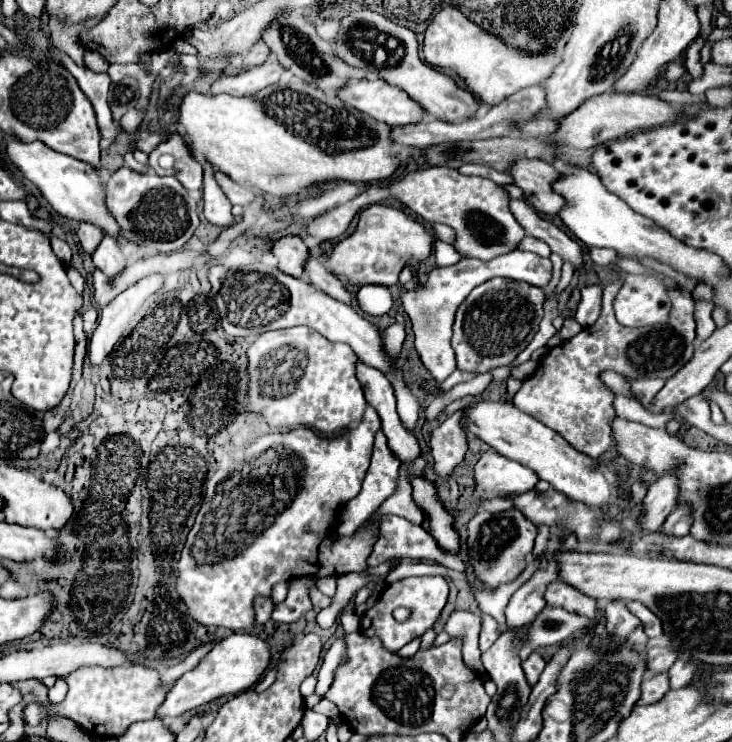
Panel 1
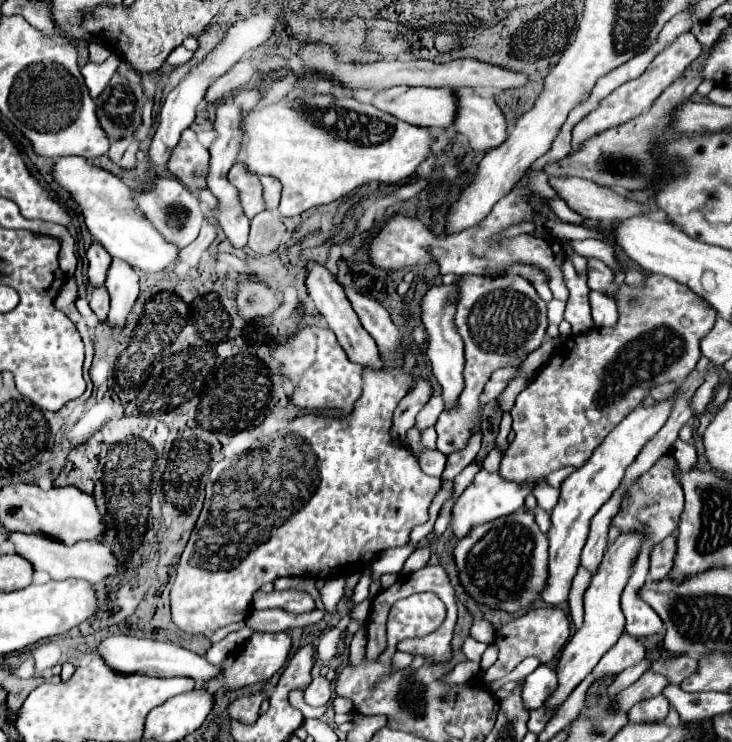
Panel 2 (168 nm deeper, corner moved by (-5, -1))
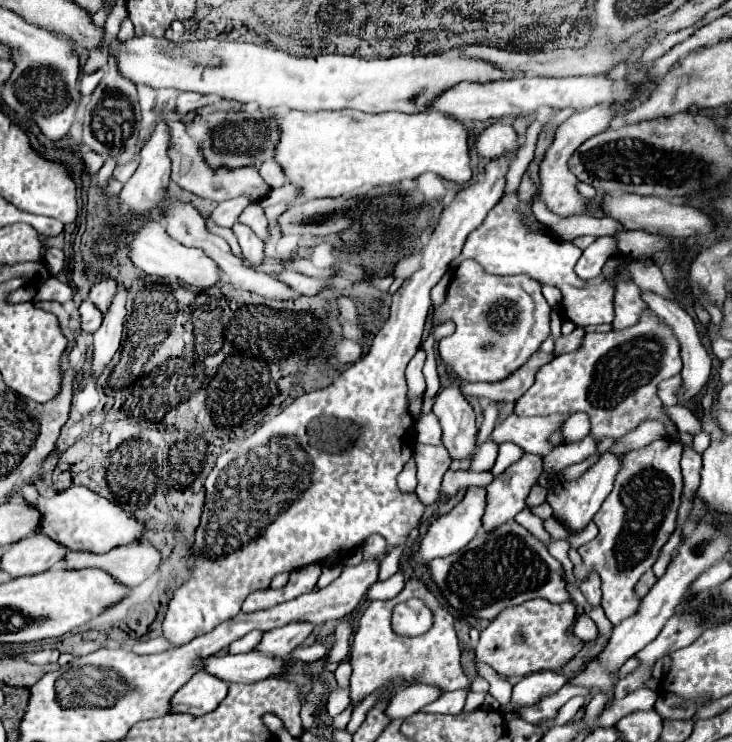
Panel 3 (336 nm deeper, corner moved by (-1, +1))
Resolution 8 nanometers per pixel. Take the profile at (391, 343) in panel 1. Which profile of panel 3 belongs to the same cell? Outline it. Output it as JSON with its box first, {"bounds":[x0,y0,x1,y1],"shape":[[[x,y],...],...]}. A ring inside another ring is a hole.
{"bounds":[414,446,452,506],"shape":[[[424,446],[424,450],[414,454],[414,460],[418,464],[418,486],[414,492],[426,506],[430,506],[438,498],[442,476],[450,468],[452,458],[446,454],[444,446]]]}

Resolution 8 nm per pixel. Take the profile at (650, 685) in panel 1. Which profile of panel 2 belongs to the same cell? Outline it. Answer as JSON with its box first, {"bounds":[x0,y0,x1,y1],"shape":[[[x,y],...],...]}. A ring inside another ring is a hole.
{"bounds":[628,694,670,724],"shape":[[[660,694],[660,696],[654,696],[650,700],[642,700],[634,708],[630,708],[628,720],[634,722],[634,724],[640,724],[640,722],[664,722],[664,718],[668,714],[668,708],[670,708],[668,700]]]}

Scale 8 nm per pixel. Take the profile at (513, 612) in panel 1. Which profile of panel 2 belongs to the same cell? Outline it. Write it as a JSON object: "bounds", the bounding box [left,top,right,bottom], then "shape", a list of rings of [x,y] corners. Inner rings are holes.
{"bounds":[542,398,674,606],"shape":[[[674,398],[662,400],[652,408],[636,408],[630,412],[608,436],[606,440],[596,448],[592,458],[580,466],[572,476],[568,476],[562,484],[558,504],[552,510],[552,530],[548,534],[550,540],[550,578],[548,586],[542,592],[542,600],[546,604],[558,606],[568,600],[568,592],[572,586],[572,578],[580,566],[580,552],[586,544],[588,532],[590,532],[590,520],[592,516],[610,500],[614,490],[620,486],[626,468],[636,460],[644,444],[664,426],[666,418],[670,416]]]}

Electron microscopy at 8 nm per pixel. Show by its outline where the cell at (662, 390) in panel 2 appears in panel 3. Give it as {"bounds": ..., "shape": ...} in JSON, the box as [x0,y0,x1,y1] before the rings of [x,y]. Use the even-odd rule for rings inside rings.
{"bounds":[658,376,680,406],"shape":[[[674,376],[674,378],[670,378],[670,380],[664,380],[664,382],[658,386],[658,396],[660,396],[660,400],[662,400],[664,406],[672,406],[672,404],[678,402],[678,398],[676,398],[678,386],[680,386],[680,376]]]}

